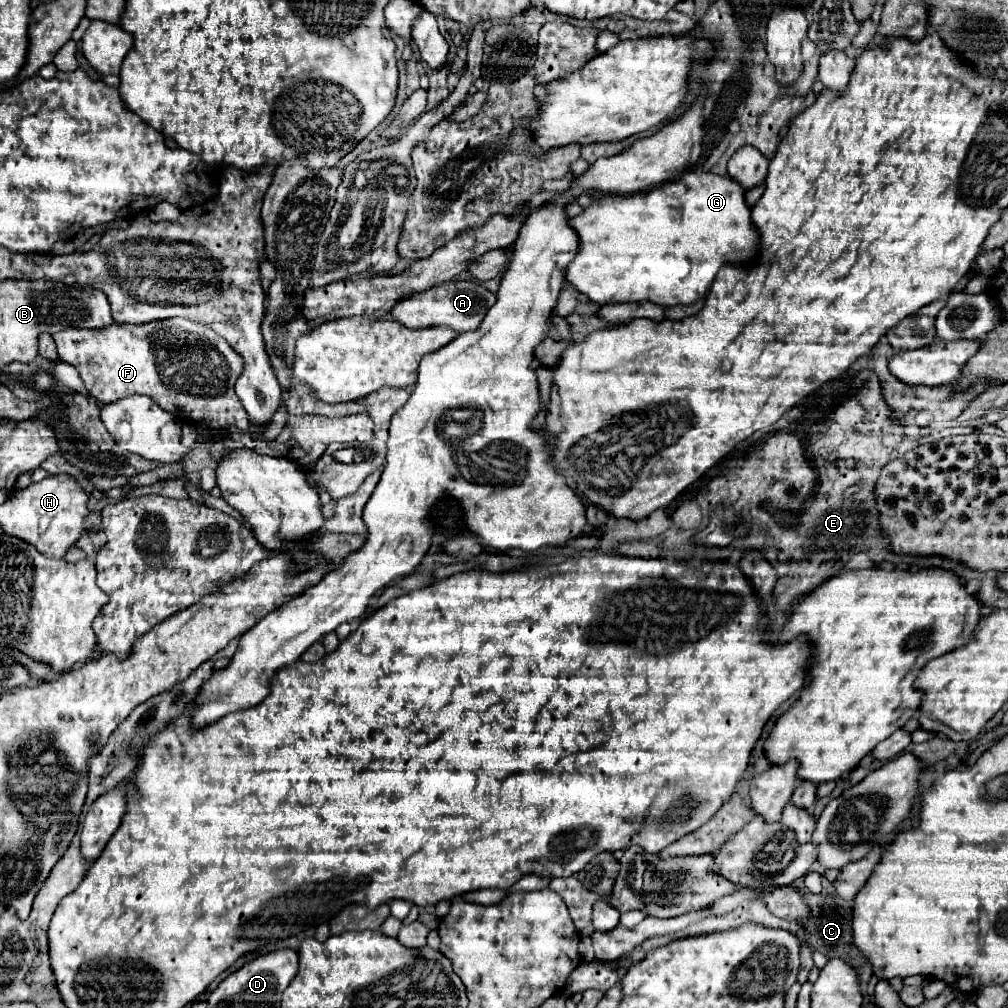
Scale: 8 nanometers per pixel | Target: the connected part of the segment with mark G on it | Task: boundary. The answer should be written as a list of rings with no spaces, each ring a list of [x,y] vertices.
[[[684,172],[678,180],[674,182],[666,182],[662,186],[656,186],[652,190],[646,192],[638,192],[632,196],[604,196],[604,198],[594,198],[590,206],[586,206],[582,210],[582,214],[574,216],[568,220],[570,226],[574,226],[578,238],[580,238],[580,250],[576,254],[576,258],[566,266],[566,282],[570,282],[580,294],[588,296],[594,304],[598,306],[606,306],[606,304],[624,304],[624,302],[652,302],[652,304],[660,304],[660,306],[676,306],[676,304],[692,304],[696,302],[700,296],[704,296],[708,292],[708,288],[712,286],[716,272],[726,266],[748,266],[752,262],[752,258],[758,254],[758,234],[752,226],[750,220],[750,208],[746,206],[744,200],[744,190],[740,188],[740,184],[736,184],[732,178],[724,178],[718,174],[710,174],[710,172]]]

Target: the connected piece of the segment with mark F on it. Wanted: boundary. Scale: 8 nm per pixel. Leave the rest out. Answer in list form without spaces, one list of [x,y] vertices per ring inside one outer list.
[[[170,318],[160,322],[150,322],[144,326],[108,326],[100,330],[86,330],[86,328],[70,328],[52,334],[56,348],[58,348],[58,360],[72,364],[86,390],[98,398],[102,404],[118,402],[124,396],[134,394],[146,394],[152,400],[158,400],[158,404],[172,412],[176,418],[182,418],[182,422],[190,424],[202,424],[208,430],[214,432],[226,432],[226,426],[234,426],[240,432],[248,430],[248,414],[242,408],[240,400],[236,398],[234,384],[236,378],[242,374],[244,362],[240,354],[228,346],[224,338],[220,338],[212,328],[186,320],[186,318]]]

